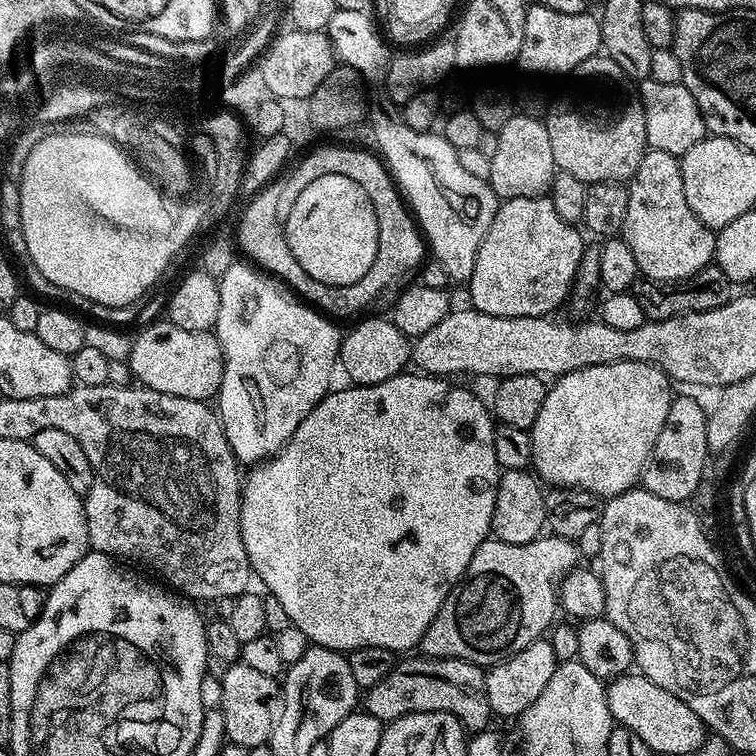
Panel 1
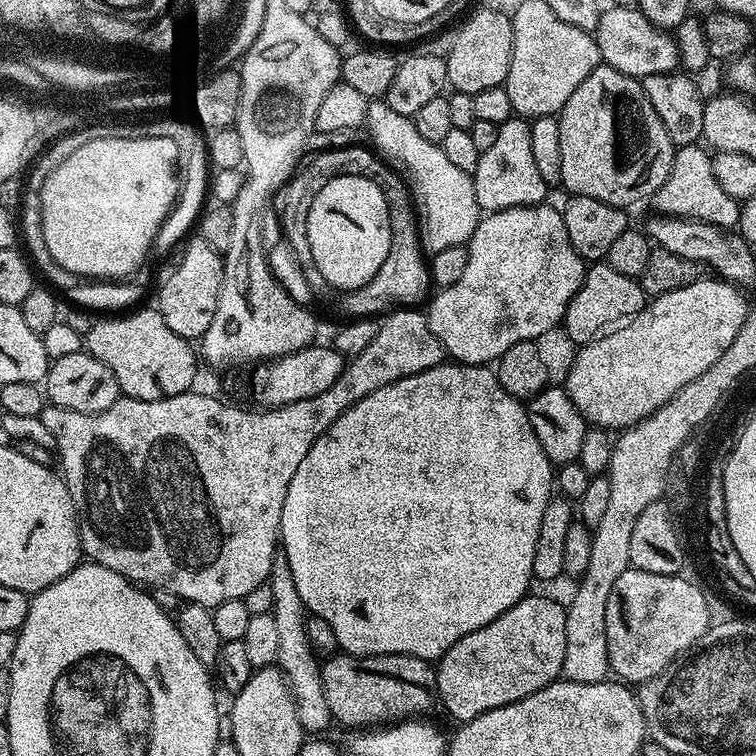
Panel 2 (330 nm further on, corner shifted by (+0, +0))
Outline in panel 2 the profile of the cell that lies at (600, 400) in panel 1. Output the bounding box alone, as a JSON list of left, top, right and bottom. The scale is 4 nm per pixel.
[562,278,750,430]

